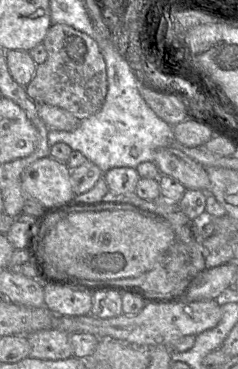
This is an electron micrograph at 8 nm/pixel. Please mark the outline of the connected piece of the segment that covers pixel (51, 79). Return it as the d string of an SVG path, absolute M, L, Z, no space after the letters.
M58 23L50 26L42 43L47 51L47 59L37 65L31 82L25 87L27 95L38 105L60 107L80 120L97 113L102 108L108 91L106 64L97 42L67 24Z

